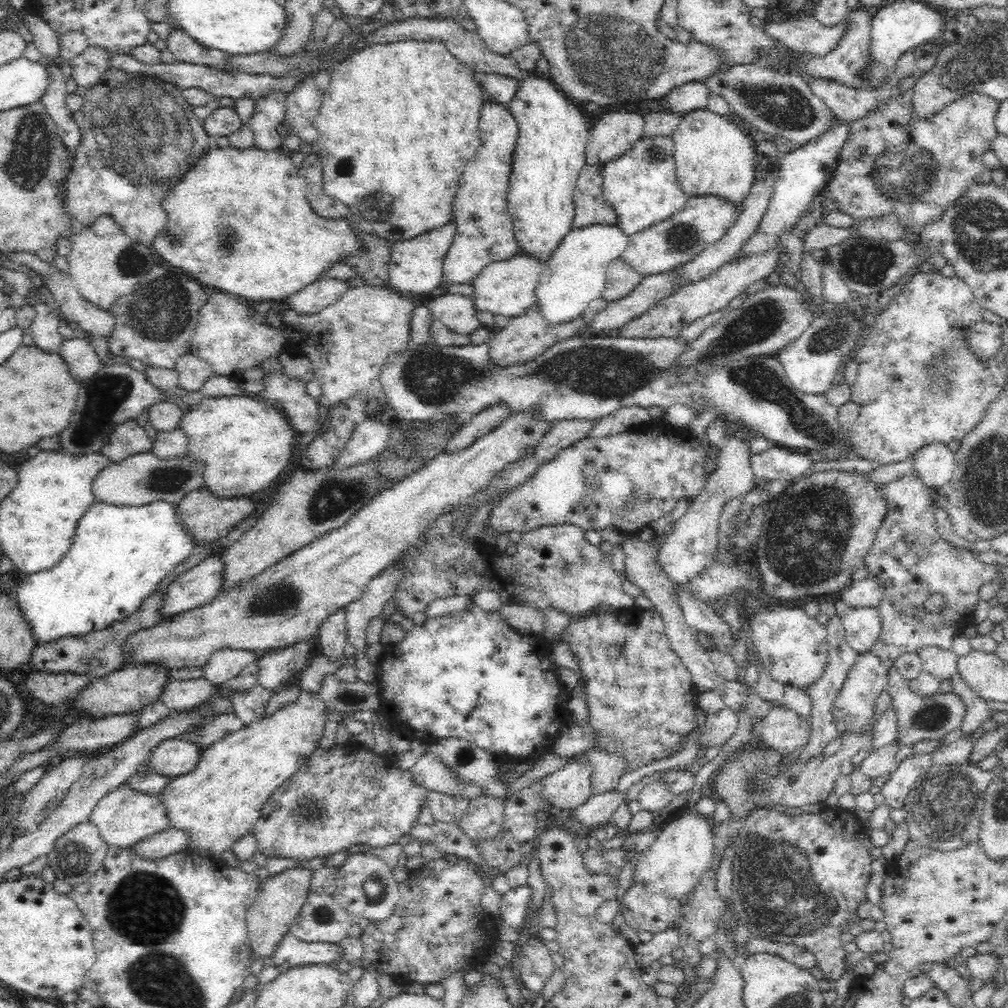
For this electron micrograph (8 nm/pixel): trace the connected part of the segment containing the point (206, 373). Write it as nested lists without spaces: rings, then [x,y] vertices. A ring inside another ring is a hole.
[[[188,352],[178,358],[175,369],[178,371],[178,386],[190,393],[197,390],[215,374],[212,365],[207,360]]]

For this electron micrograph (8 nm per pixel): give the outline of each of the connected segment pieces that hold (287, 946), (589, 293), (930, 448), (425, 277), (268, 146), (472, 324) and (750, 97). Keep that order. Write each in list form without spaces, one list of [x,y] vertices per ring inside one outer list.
[[[292,931],[278,942],[274,954],[265,958],[265,964],[258,976],[260,985],[273,982],[290,968],[304,965],[330,965],[342,960],[343,950],[339,944],[306,943],[299,940]]]
[[[608,224],[572,228],[544,260],[535,290],[536,305],[542,318],[550,326],[554,326],[572,322],[583,315],[592,300],[602,297],[606,288],[608,266],[615,258],[622,256],[628,240],[622,229]]]
[[[930,442],[912,456],[912,473],[926,486],[935,490],[952,480],[955,462],[955,454],[947,444]]]
[[[449,223],[416,236],[412,240],[398,241],[391,248],[388,265],[389,283],[387,288],[402,294],[430,294],[434,288],[442,286],[442,267],[447,250],[452,244],[456,223]]]
[[[271,89],[256,102],[254,116],[248,120],[248,127],[254,133],[254,144],[262,150],[274,150],[282,146],[283,138],[278,128],[287,125],[285,112],[287,94],[281,89]]]
[[[446,293],[432,299],[428,304],[429,313],[440,319],[448,329],[461,335],[469,335],[480,327],[478,308],[474,299],[462,294]]]
[[[740,64],[728,68],[726,72],[718,70],[702,83],[711,93],[722,96],[728,102],[731,111],[746,122],[747,131],[753,128],[771,139],[783,136],[796,146],[820,138],[837,120],[834,111],[822,98],[813,94],[808,82],[796,75],[774,72],[755,64]]]

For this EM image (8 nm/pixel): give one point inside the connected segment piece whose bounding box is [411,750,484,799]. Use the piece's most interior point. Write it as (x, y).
(429, 771)

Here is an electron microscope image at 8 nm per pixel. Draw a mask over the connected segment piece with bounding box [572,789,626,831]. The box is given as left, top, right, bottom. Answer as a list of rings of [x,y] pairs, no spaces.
[[[626,791],[604,792],[590,796],[586,802],[577,809],[572,810],[572,818],[580,822],[580,826],[591,831],[605,822],[610,822],[610,818],[620,804],[626,801]]]

